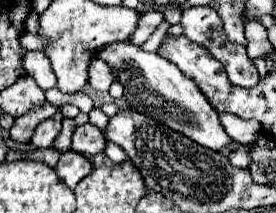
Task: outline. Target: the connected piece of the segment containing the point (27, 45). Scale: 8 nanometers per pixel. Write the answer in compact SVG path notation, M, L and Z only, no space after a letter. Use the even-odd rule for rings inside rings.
M27 32L20 37L20 43L27 51L42 51L42 49L48 44L48 39Z

